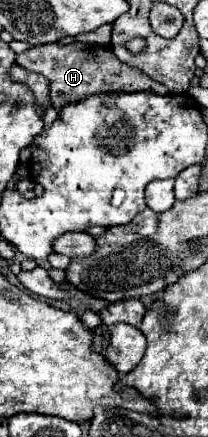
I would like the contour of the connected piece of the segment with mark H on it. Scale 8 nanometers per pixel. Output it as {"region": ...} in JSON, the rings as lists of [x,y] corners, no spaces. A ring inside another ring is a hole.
{"region":[[[73,42],[67,46],[59,44],[45,44],[33,46],[27,52],[17,54],[17,64],[29,72],[37,72],[49,80],[49,94],[51,102],[57,110],[63,108],[67,102],[75,102],[79,98],[101,94],[101,92],[141,92],[149,90],[155,94],[167,94],[169,90],[159,84],[157,80],[145,76],[141,70],[121,62],[109,46],[95,46],[95,44],[81,44]]]}

